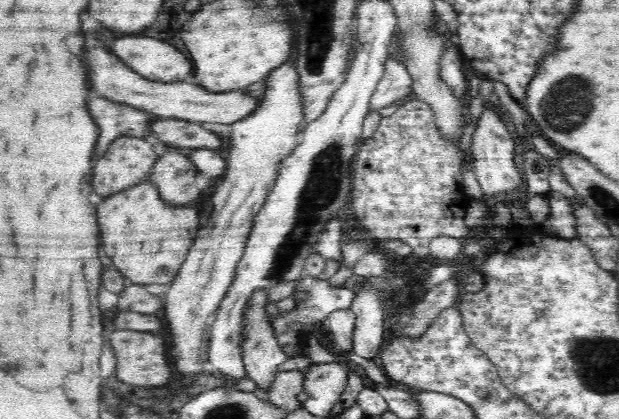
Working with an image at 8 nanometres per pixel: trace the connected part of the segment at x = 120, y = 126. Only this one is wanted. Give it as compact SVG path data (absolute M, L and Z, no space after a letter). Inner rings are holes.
M98 94L88 96L88 112L94 118L99 130L93 154L103 155L110 143L120 135L138 138L152 135L148 128L148 120L152 118L150 114L144 114L130 106L108 102Z

